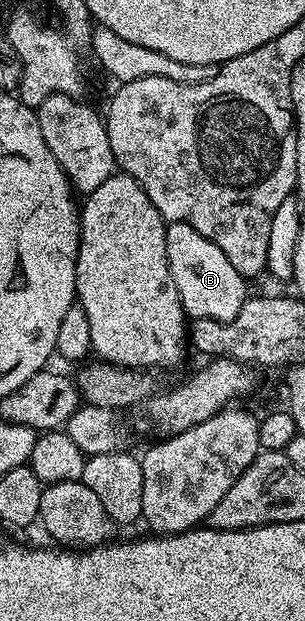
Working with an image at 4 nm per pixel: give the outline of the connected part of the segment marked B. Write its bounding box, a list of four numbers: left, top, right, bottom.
[166,221,248,321]

